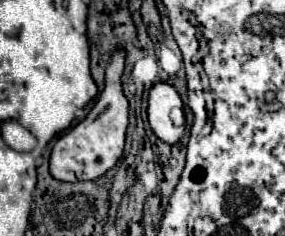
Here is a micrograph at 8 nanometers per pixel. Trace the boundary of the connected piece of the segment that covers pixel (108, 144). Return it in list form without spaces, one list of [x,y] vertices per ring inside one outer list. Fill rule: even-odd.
[[[116,48],[106,66],[106,84],[94,108],[88,112],[84,120],[80,120],[74,128],[70,128],[56,140],[50,156],[50,172],[54,178],[64,182],[94,180],[104,172],[108,172],[112,166],[116,166],[116,162],[122,158],[128,128],[128,98],[122,88],[124,64],[126,64],[126,50]]]

